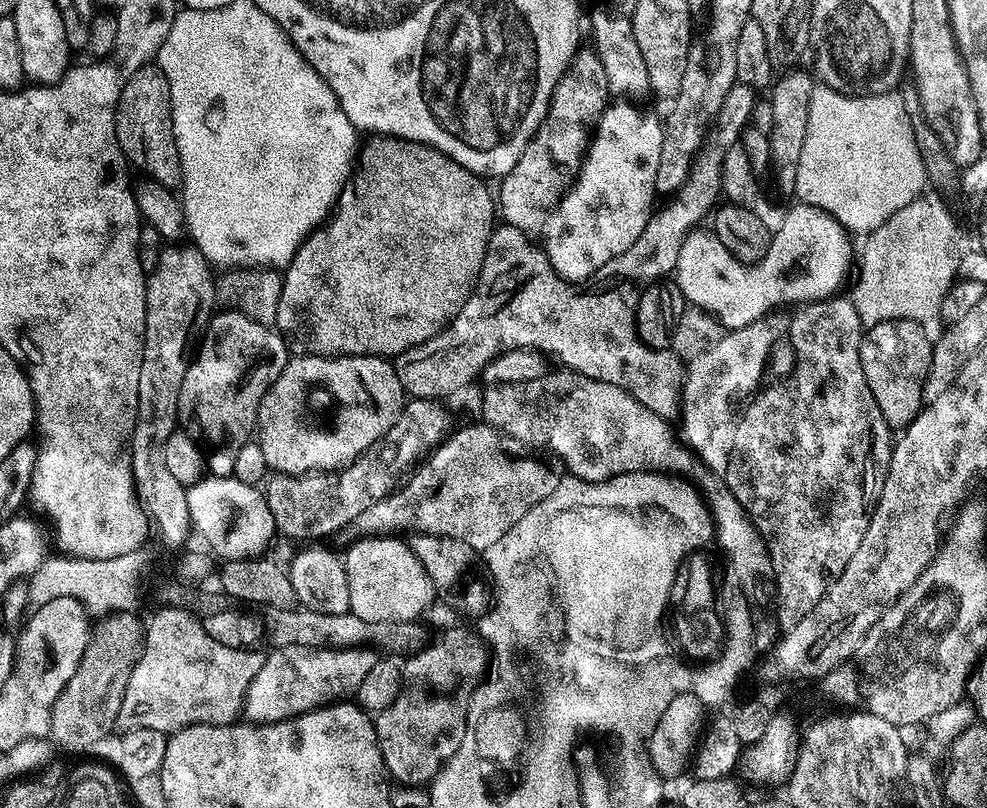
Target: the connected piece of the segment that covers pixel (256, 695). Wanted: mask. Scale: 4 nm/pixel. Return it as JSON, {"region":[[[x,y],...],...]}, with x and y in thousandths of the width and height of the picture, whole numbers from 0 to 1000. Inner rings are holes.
{"region":[[[294,797],[281,801],[276,808],[271,808],[270,821],[263,828],[259,845],[255,848],[245,882],[248,892],[257,896],[281,896],[287,891],[296,891],[320,876],[330,876],[333,871],[342,871],[360,863],[363,849],[371,834],[375,834],[383,818],[383,812],[376,801],[361,802],[315,802]]]}

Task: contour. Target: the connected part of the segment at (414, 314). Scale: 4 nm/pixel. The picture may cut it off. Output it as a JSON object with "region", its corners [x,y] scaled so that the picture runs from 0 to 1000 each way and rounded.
{"region":[[[382,168],[364,179],[363,197],[359,203],[359,212],[352,228],[344,238],[338,261],[320,286],[311,292],[304,301],[304,307],[298,319],[287,333],[286,369],[282,369],[282,389],[279,407],[288,417],[293,437],[302,441],[388,441],[400,443],[413,431],[424,428],[436,418],[440,418],[449,406],[453,406],[456,397],[468,384],[472,369],[482,353],[482,342],[490,323],[490,314],[494,296],[504,271],[505,257],[501,251],[501,243],[494,239],[494,233],[487,219],[476,210],[464,205],[452,191],[440,186],[431,178],[418,173],[408,173],[402,168]]]}

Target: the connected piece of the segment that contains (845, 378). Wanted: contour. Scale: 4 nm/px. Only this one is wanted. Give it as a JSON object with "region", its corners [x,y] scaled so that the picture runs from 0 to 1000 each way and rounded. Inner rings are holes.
{"region":[[[851,370],[824,371],[807,380],[803,385],[806,387],[801,387],[796,420],[804,428],[804,443],[806,444],[804,458],[794,470],[779,474],[779,480],[771,479],[753,501],[753,504],[755,502],[754,516],[751,517],[750,526],[746,530],[746,546],[742,550],[742,566],[739,567],[734,584],[732,583],[734,603],[740,611],[744,611],[744,616],[752,626],[755,637],[758,639],[774,668],[774,679],[778,683],[778,689],[782,692],[782,704],[786,717],[784,754],[787,770],[794,780],[809,775],[809,770],[813,770],[813,765],[817,765],[817,760],[821,760],[825,755],[825,750],[829,750],[829,745],[833,745],[833,740],[841,730],[841,725],[851,714],[853,705],[857,705],[857,696],[861,696],[861,691],[865,691],[865,684],[869,681],[869,675],[872,673],[873,665],[877,661],[877,651],[881,651],[881,641],[886,636],[888,623],[894,611],[898,582],[904,566],[905,531],[900,528],[898,517],[894,517],[894,507],[890,507],[890,498],[886,498],[886,488],[881,488],[881,478],[877,473],[877,463],[873,458],[871,425],[877,405],[870,396],[869,385],[866,384],[862,370]]]}

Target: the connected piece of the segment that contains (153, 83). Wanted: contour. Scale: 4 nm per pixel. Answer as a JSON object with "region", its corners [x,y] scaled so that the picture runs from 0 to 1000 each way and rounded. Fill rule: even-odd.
{"region":[[[161,83],[142,84],[125,100],[118,127],[118,175],[126,187],[126,197],[149,222],[166,233],[178,235],[184,228],[184,205],[174,160],[172,106]]]}

